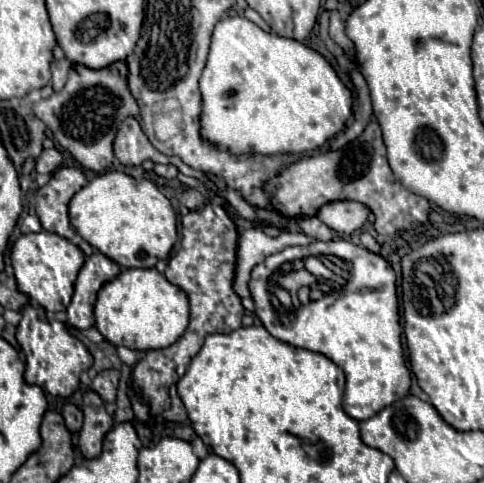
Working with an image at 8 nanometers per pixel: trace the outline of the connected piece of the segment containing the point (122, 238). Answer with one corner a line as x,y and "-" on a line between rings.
104,172
88,182
74,198
70,200
70,224
76,232
104,256
114,260
122,268
154,268
158,260
168,260
170,250
178,240
176,212
170,200
152,184
150,180
134,180
124,172

